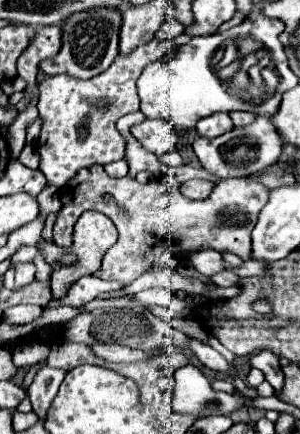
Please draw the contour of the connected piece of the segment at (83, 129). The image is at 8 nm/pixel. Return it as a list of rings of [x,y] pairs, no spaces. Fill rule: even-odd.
[[[152,39],[150,43],[138,47],[130,55],[118,55],[114,63],[88,81],[80,81],[68,75],[46,77],[40,81],[40,137],[36,149],[40,153],[40,171],[46,175],[50,185],[64,185],[78,169],[90,167],[94,163],[106,165],[124,157],[126,141],[116,129],[116,121],[132,111],[140,109],[140,99],[136,91],[136,79],[152,61],[168,55],[176,45]]]

